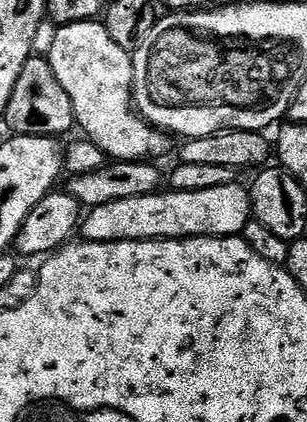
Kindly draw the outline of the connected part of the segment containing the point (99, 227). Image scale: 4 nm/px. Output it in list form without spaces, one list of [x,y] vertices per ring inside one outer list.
[[[235,182],[230,185],[218,185],[218,189],[198,189],[197,191],[164,189],[146,197],[126,197],[126,201],[110,201],[106,205],[91,208],[83,216],[78,231],[90,243],[117,243],[135,239],[227,239],[240,237],[243,236],[248,222],[254,218],[249,188],[240,186],[239,182]]]

